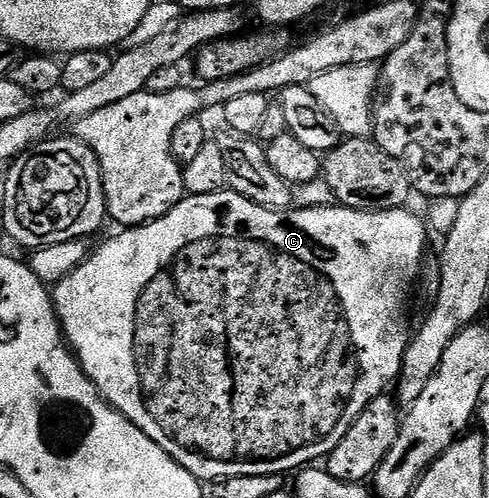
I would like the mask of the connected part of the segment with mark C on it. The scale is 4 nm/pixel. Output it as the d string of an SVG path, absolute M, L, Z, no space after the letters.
M227 188L213 194L185 196L174 209L166 212L166 216L155 218L153 222L147 222L144 226L121 229L119 231L121 234L117 238L106 239L97 250L95 247L83 264L78 268L74 268L74 272L67 274L61 282L55 283L54 289L51 291L52 302L56 306L56 314L60 317L60 325L72 353L76 355L76 360L83 368L85 376L96 385L100 397L110 403L118 413L126 415L138 428L142 428L146 432L146 436L150 436L150 440L154 440L154 444L158 444L158 448L166 451L174 461L182 464L182 468L186 468L201 480L219 480L233 478L234 476L266 476L267 474L287 475L288 470L296 472L309 464L315 463L317 460L327 459L329 452L338 444L338 440L342 440L342 436L346 436L350 424L354 424L354 420L358 420L358 416L366 407L379 394L385 393L399 379L404 353L410 341L408 297L411 296L412 285L415 284L416 277L420 274L420 265L424 262L424 245L428 242L428 234L424 231L425 219L423 217L420 219L418 215L411 214L410 211L411 209L408 208L398 210L352 210L348 206L339 204L327 206L326 208L306 208L305 210L295 208L267 210L266 207L254 204Z

